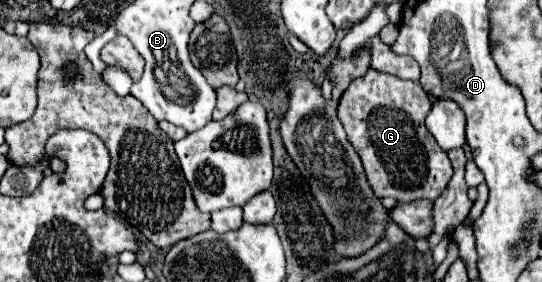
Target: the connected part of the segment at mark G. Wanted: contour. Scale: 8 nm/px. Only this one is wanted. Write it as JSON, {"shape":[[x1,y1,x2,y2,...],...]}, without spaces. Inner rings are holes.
{"shape":[[373,68,367,70,365,76,355,78,349,88,343,92,339,100,339,120,345,126,345,132,353,144,353,148,359,152,361,162,365,166,367,180,375,192,375,196,385,198,393,196,399,202,413,202,413,200,435,200,441,196,445,186,449,184,453,176,451,162,447,154,435,144,435,138,429,134,425,126,425,118,431,110,431,102,427,92,421,88,419,82,411,80,399,80,399,76,377,72]]}

